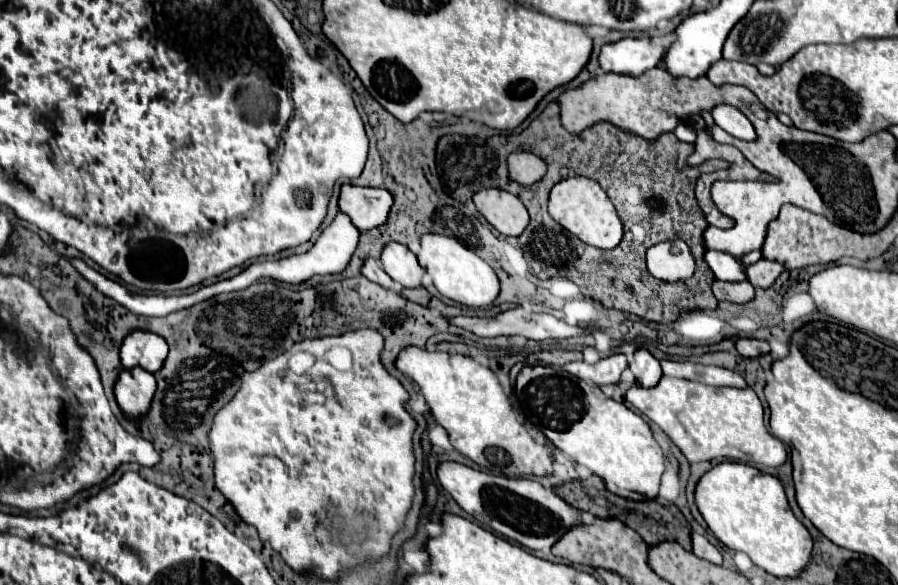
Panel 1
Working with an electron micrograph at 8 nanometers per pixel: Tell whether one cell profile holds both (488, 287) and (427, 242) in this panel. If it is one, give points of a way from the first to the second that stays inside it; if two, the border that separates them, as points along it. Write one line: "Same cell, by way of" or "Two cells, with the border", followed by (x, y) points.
Same cell, by way of (457, 265)

